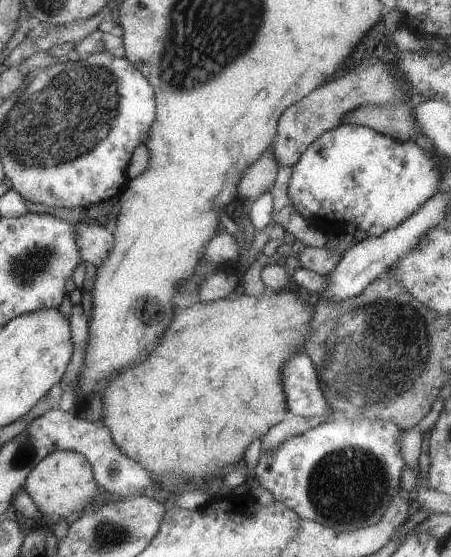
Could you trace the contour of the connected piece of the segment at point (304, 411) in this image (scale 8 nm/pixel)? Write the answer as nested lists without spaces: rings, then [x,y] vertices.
[[[299,351],[283,363],[281,381],[289,415],[308,418],[329,412],[316,367],[306,351]]]

